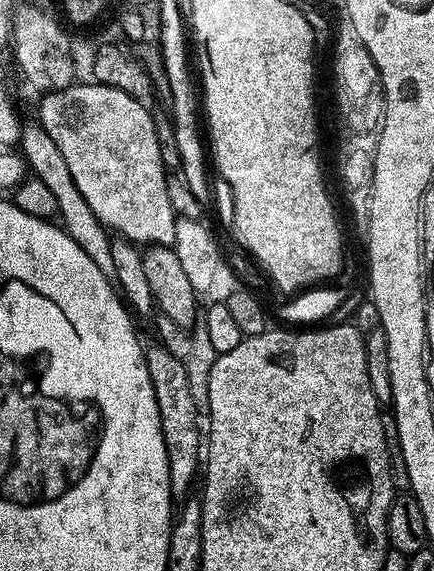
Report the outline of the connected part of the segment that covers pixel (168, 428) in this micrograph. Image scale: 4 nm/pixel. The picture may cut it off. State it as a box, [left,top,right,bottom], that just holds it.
[146,355,204,503]

